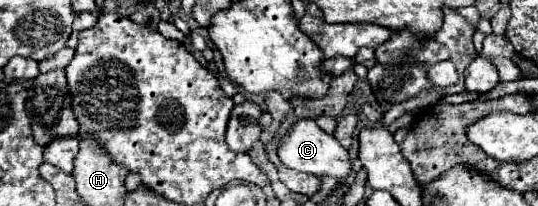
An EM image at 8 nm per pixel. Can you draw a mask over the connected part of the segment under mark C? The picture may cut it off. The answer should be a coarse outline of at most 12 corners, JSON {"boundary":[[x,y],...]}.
{"boundary":[[313,119],[295,121],[277,155],[289,169],[345,179],[347,149]]}

